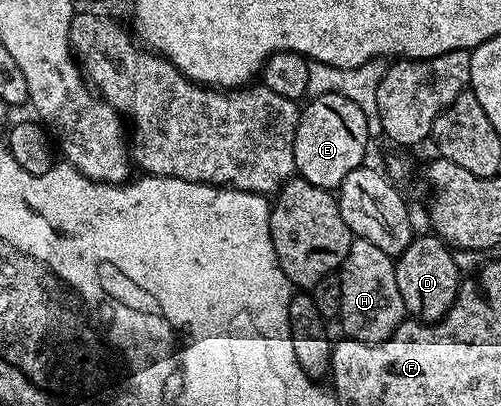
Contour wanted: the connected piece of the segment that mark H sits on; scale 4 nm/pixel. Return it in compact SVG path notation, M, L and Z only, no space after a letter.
M353 237L350 252L339 271L342 284L342 308L338 319L344 325L343 333L360 342L381 342L405 321L406 311L402 304L402 292L398 292L396 264L393 255L370 244L370 240Z

